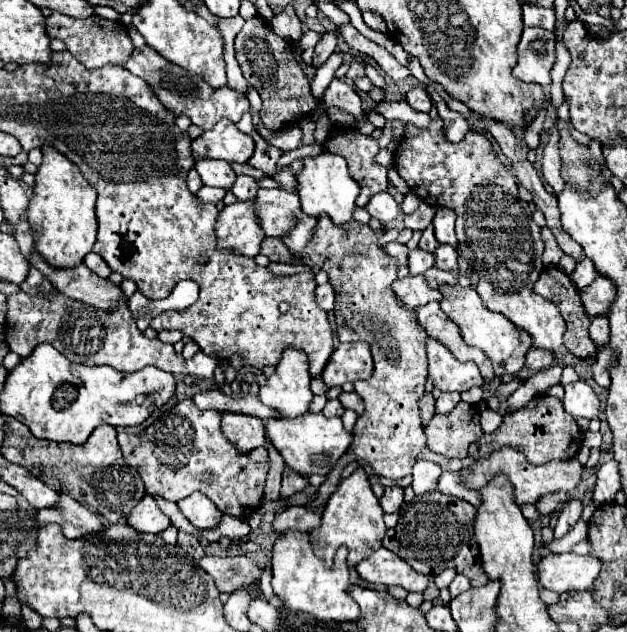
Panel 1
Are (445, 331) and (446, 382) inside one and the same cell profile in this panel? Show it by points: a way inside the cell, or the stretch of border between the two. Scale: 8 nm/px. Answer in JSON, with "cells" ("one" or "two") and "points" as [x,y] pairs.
{"cells":"two","points":[[427,334],[448,346],[449,350],[460,361],[474,362],[479,367],[485,384]]}

